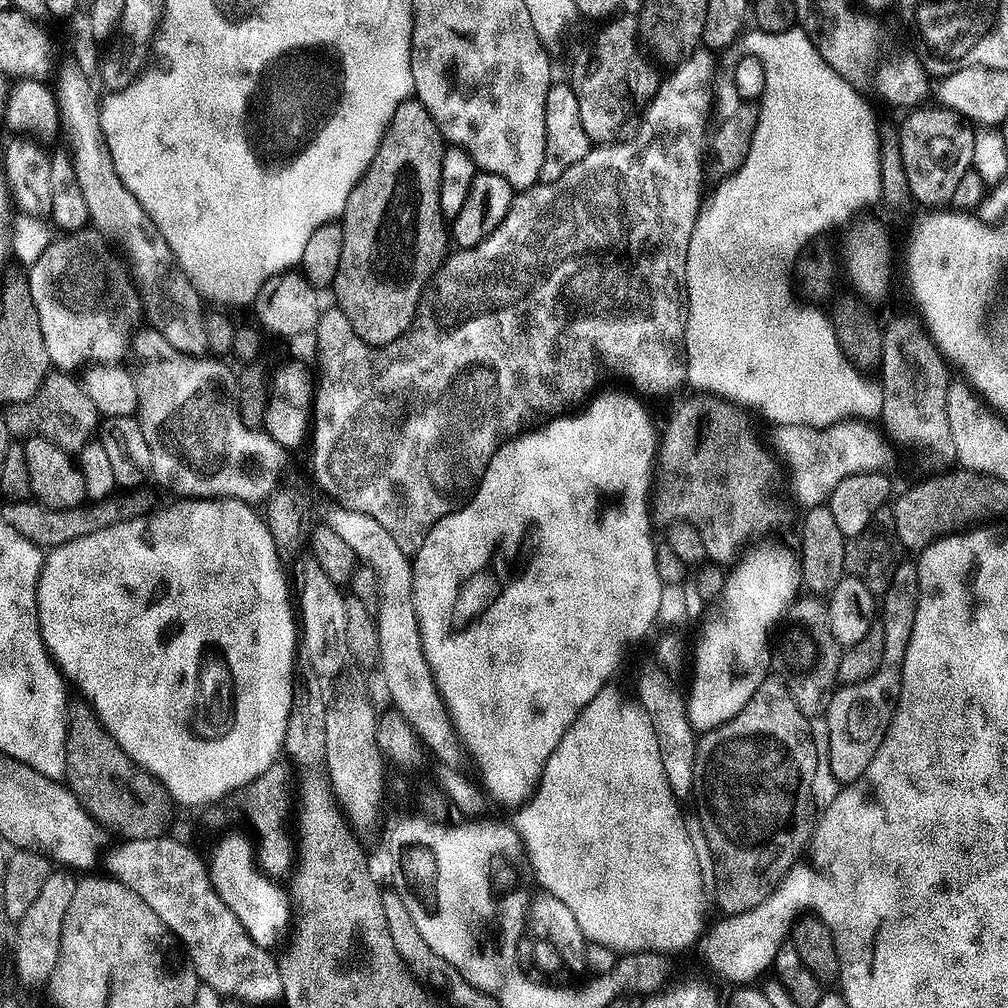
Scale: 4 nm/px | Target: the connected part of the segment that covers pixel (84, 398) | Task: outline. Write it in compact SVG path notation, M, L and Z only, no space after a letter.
M64 370L49 371L32 397L17 404L7 405L2 415L6 418L9 437L41 436L54 441L64 452L79 453L80 447L97 431L98 413L94 402L90 402L83 383L72 376L75 375Z

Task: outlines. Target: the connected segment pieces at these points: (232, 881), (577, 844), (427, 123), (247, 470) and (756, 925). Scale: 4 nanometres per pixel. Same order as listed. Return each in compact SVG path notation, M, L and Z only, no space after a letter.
M230 834L217 842L208 864L208 874L216 892L232 910L251 936L261 941L275 934L276 928L287 929L290 924L290 905L283 887L260 871L254 859L254 844L247 835Z
M609 686L601 690L574 718L570 730L562 734L562 742L550 754L546 766L542 770L542 778L536 785L535 792L526 804L521 804L515 809L514 818L510 823L520 835L520 841L524 843L527 859L532 859L532 872L540 882L540 888L557 896L566 907L574 914L578 927L582 930L585 941L588 944L601 944L610 946L617 954L631 954L634 952L684 952L688 947L693 947L692 924L700 920L704 912L704 903L709 903L710 896L704 893L704 876L700 873L700 860L696 857L696 848L692 845L692 836L680 817L678 797L670 790L666 770L662 766L662 754L658 750L658 738L654 734L652 720L646 714L644 705L635 699L627 700L615 686Z
M415 98L404 100L394 110L378 150L362 178L346 198L342 226L342 262L330 292L336 295L335 307L346 314L354 334L371 348L381 348L397 340L412 324L424 287L439 270L450 252L450 232L438 206L438 186L442 178L442 154L446 141L441 136L434 118Z
M144 326L138 332L130 340L130 352L136 355L137 360L134 367L138 394L135 415L139 419L142 434L146 434L146 446L150 446L151 479L177 492L175 495L180 498L223 498L242 500L251 505L255 505L256 500L267 501L277 491L279 484L276 483L280 480L280 471L289 453L269 432L251 432L248 429L247 422L240 417L241 405L233 392L233 373L232 376L228 373L227 366L223 364L225 361L207 355L192 356L176 350L151 326Z
M774 893L766 902L754 906L754 910L746 910L737 916L720 918L720 921L705 934L699 937L698 948L708 959L709 964L715 969L717 975L730 971L738 976L738 983L749 985L756 982L760 972L773 967L776 963L778 950L786 943L786 930L791 929L790 921L784 920L784 904L776 898Z

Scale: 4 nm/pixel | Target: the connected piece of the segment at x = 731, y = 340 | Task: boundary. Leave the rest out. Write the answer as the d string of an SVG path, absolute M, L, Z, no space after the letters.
M797 26L785 32L751 31L743 33L743 51L762 62L766 70L766 90L758 101L758 130L754 130L754 142L750 142L750 154L746 154L746 162L742 162L742 166L733 176L719 181L716 193L709 204L707 201L706 207L696 220L694 234L690 238L690 250L686 258L688 321L682 345L682 352L686 357L686 380L689 385L696 387L693 389L697 393L720 396L748 410L757 408L775 425L805 424L811 428L829 428L830 425L843 420L872 422L879 417L882 410L882 390L879 383L864 375L844 357L844 351L841 350L840 342L832 328L808 328L808 320L804 320L804 312L800 312L801 301L794 292L780 292L780 296L772 300L772 268L793 271L793 267L788 264L788 216L804 216L804 184L876 184L876 144L880 141L881 129L876 128L876 116L872 113L871 106L856 93L857 89L853 84L840 77L822 58L822 54L818 54L812 37L803 28Z

